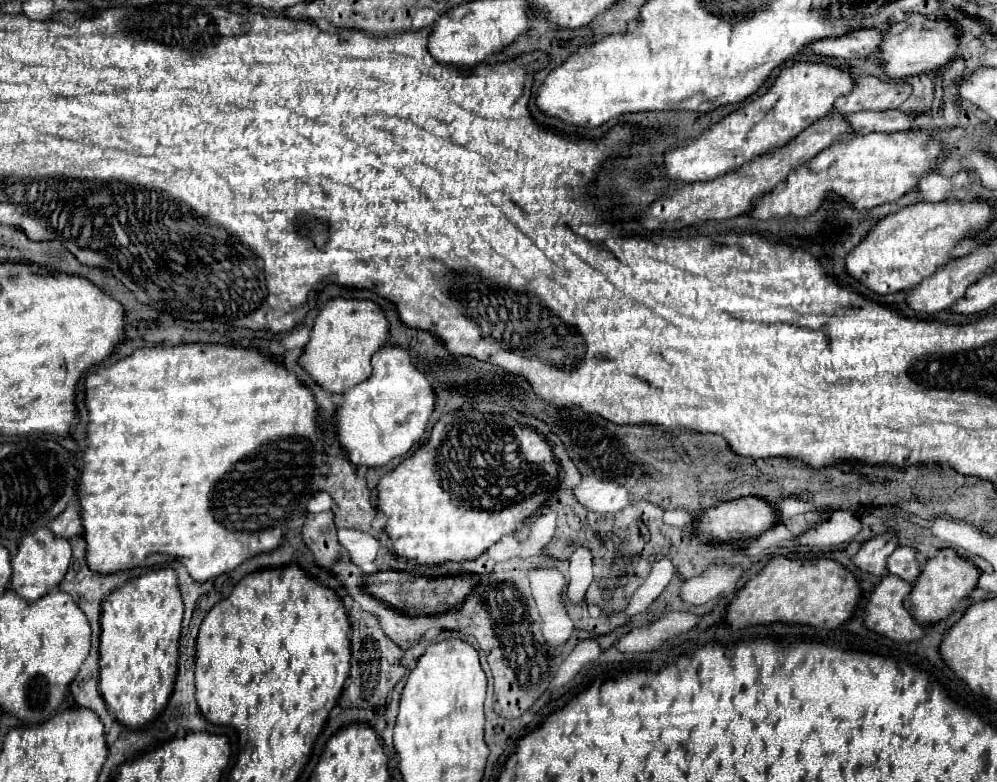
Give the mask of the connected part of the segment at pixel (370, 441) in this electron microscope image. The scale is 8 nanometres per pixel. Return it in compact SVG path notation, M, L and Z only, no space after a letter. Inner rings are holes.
M394 344L382 346L372 358L372 366L374 366L374 372L366 382L344 392L344 400L338 406L338 412L334 418L338 440L342 448L346 450L348 458L352 460L352 464L356 466L384 466L394 458L406 456L410 448L422 438L428 418L434 412L434 404L436 404L436 392L432 390L432 386L426 382L422 372L412 362L410 348L402 348Z

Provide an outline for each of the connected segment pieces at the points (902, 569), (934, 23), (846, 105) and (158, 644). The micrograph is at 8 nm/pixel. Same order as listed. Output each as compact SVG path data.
M898 546L892 556L888 558L888 572L890 574L896 574L908 582L914 582L918 580L920 576L920 570L922 570L922 564L918 562L918 552L910 546Z
M910 14L906 20L892 24L884 34L882 44L882 62L892 78L908 78L914 74L932 72L936 68L952 62L960 48L960 38L954 34L954 26L948 18L926 18L922 14Z
M858 76L852 94L836 100L840 114L854 114L862 110L892 110L900 108L910 96L912 86L908 82L882 82L876 76Z
M172 568L132 578L106 596L100 616L98 688L108 710L120 724L140 728L164 710L178 670L182 618L184 604L178 588L178 576Z

